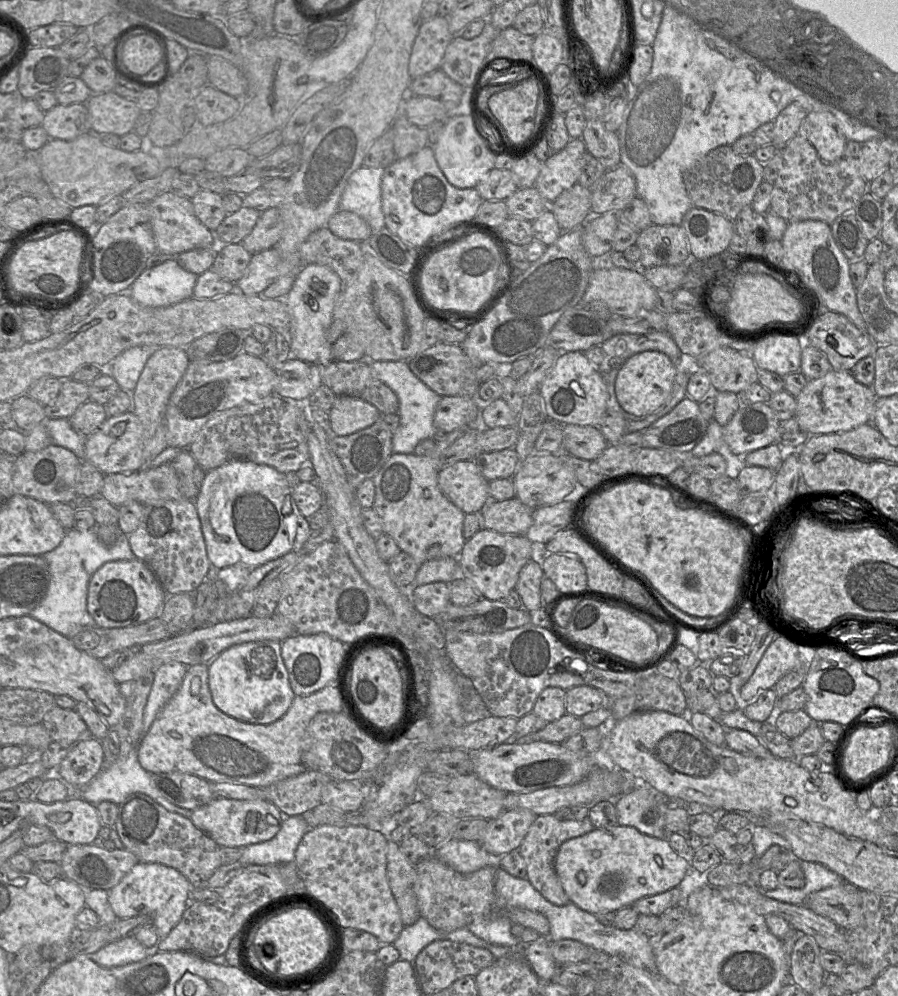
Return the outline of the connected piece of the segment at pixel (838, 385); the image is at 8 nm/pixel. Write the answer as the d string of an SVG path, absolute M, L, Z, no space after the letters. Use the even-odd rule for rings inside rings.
M831 370L826 375L809 380L796 396L796 413L800 427L810 435L829 434L854 429L871 423L877 399L872 387L859 383L850 371Z

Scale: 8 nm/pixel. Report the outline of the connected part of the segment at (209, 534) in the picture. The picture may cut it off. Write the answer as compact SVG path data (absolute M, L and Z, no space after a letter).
M231 460L206 471L195 505L208 558L218 569L237 563L259 567L301 549L312 531L292 499L285 474L251 461Z

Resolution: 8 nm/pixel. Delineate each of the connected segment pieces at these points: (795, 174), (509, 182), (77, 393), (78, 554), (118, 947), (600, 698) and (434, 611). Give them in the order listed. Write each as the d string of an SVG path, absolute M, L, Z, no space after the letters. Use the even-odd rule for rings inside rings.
M799 134L795 135L778 150L782 154L782 164L773 183L770 210L787 222L819 220L831 224L844 212L853 210L856 203L868 191L870 182L866 181L861 175L858 167L858 157L857 161L841 158L836 162L826 163L820 159L811 143Z
M492 169L475 187L483 201L505 201L519 188L511 170Z
M72 379L62 381L56 400L44 406L46 419L69 418L82 404L89 400L89 383Z
M95 529L67 530L59 546L42 556L49 566L50 581L43 599L29 615L69 639L85 627L98 627L87 610L92 575L107 562L136 559L128 535L121 534L113 545L106 546L98 539Z
M134 936L108 943L89 957L105 968L121 967L139 962L150 955L152 949L144 947Z
M589 685L574 686L566 690L565 711L581 718L583 715L607 705L607 696Z
M433 582L411 589L411 602L418 613L435 617L450 603L449 583Z

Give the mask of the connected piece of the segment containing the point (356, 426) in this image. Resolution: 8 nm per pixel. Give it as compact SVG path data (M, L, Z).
M339 395L329 410L332 432L346 436L370 427L377 422L381 413L369 402L347 395Z

